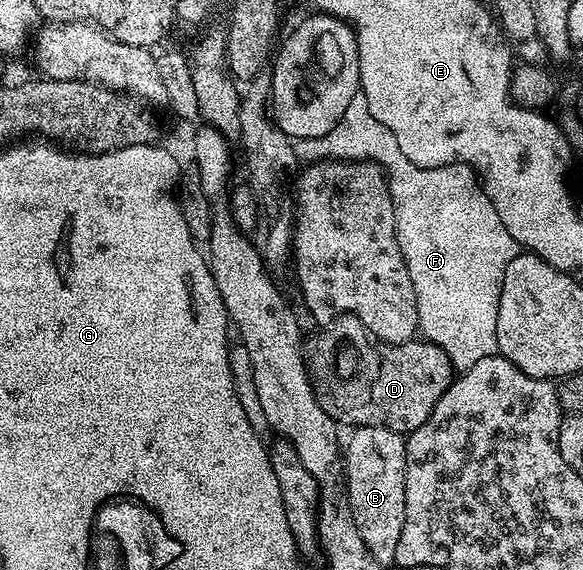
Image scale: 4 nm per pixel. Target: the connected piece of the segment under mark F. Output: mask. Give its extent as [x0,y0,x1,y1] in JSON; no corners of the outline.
[294,93,520,373]

